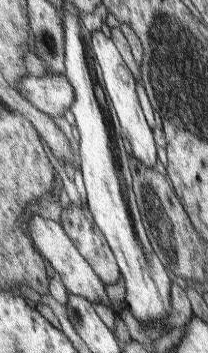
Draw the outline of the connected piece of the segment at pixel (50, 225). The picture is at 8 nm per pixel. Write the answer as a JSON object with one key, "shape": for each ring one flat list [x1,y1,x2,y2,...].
{"shape":[[34,214,29,219,27,226,31,242,35,244,35,248,39,249,39,254,43,256,43,260,47,260,49,268,57,272,57,276,61,278,61,282,67,293,83,297,91,304,110,306,102,279,94,271,91,264,83,260,82,253,75,248,70,237,62,229,61,224,53,220,43,219,41,216]]}

